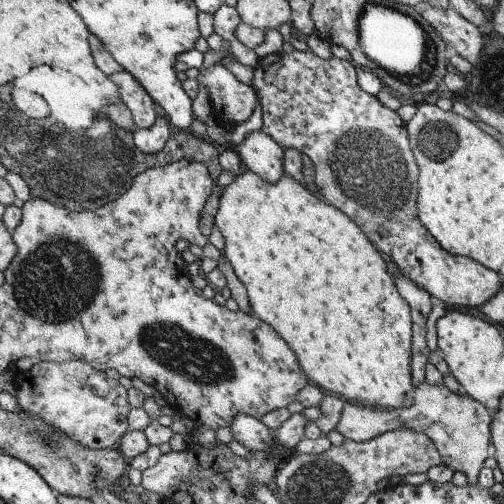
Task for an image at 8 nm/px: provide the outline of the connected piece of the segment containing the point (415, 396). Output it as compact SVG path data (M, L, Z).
M426 381L418 384L405 406L394 409L356 405L346 400L340 415L336 430L345 439L361 443L386 431L410 429L428 435L439 450L442 464L449 466L457 473L467 476L467 482L478 485L477 476L488 458L488 443L490 441L490 417L487 407L468 396L457 395L445 383L428 384Z

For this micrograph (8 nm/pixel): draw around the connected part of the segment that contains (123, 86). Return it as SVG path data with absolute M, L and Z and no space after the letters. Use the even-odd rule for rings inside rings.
M126 70L112 73L108 78L119 88L120 100L130 109L135 125L145 129L152 127L157 117L155 102L141 84Z

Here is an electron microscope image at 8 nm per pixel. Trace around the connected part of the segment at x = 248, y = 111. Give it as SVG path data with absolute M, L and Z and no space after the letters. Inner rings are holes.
M222 64L200 68L196 79L208 88L212 114L225 126L237 126L252 116L259 98L251 85L240 82Z

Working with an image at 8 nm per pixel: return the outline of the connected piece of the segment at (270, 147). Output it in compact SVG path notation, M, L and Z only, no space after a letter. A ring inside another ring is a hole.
M262 129L255 130L246 136L241 144L233 146L245 169L255 172L260 178L269 183L276 182L283 174L284 151L272 137L269 137Z

